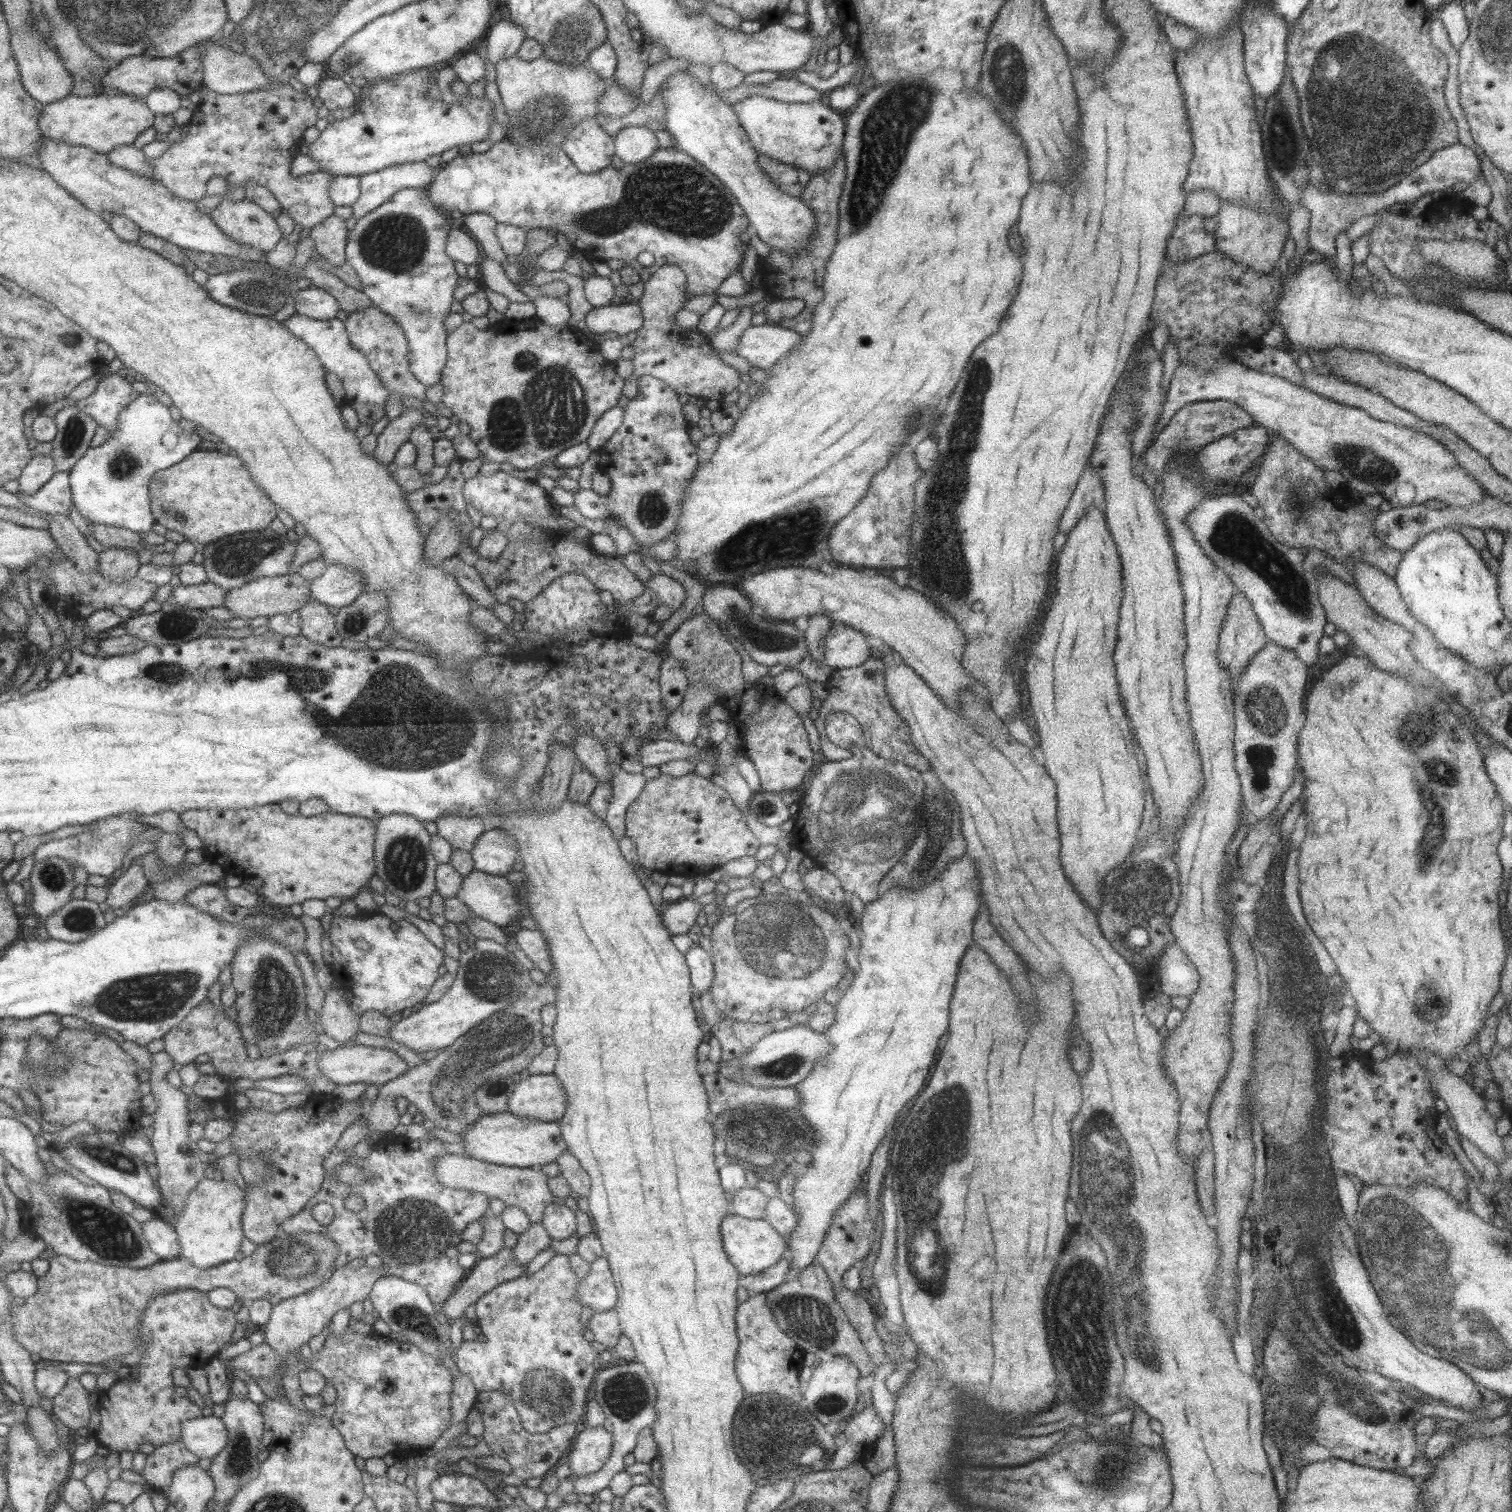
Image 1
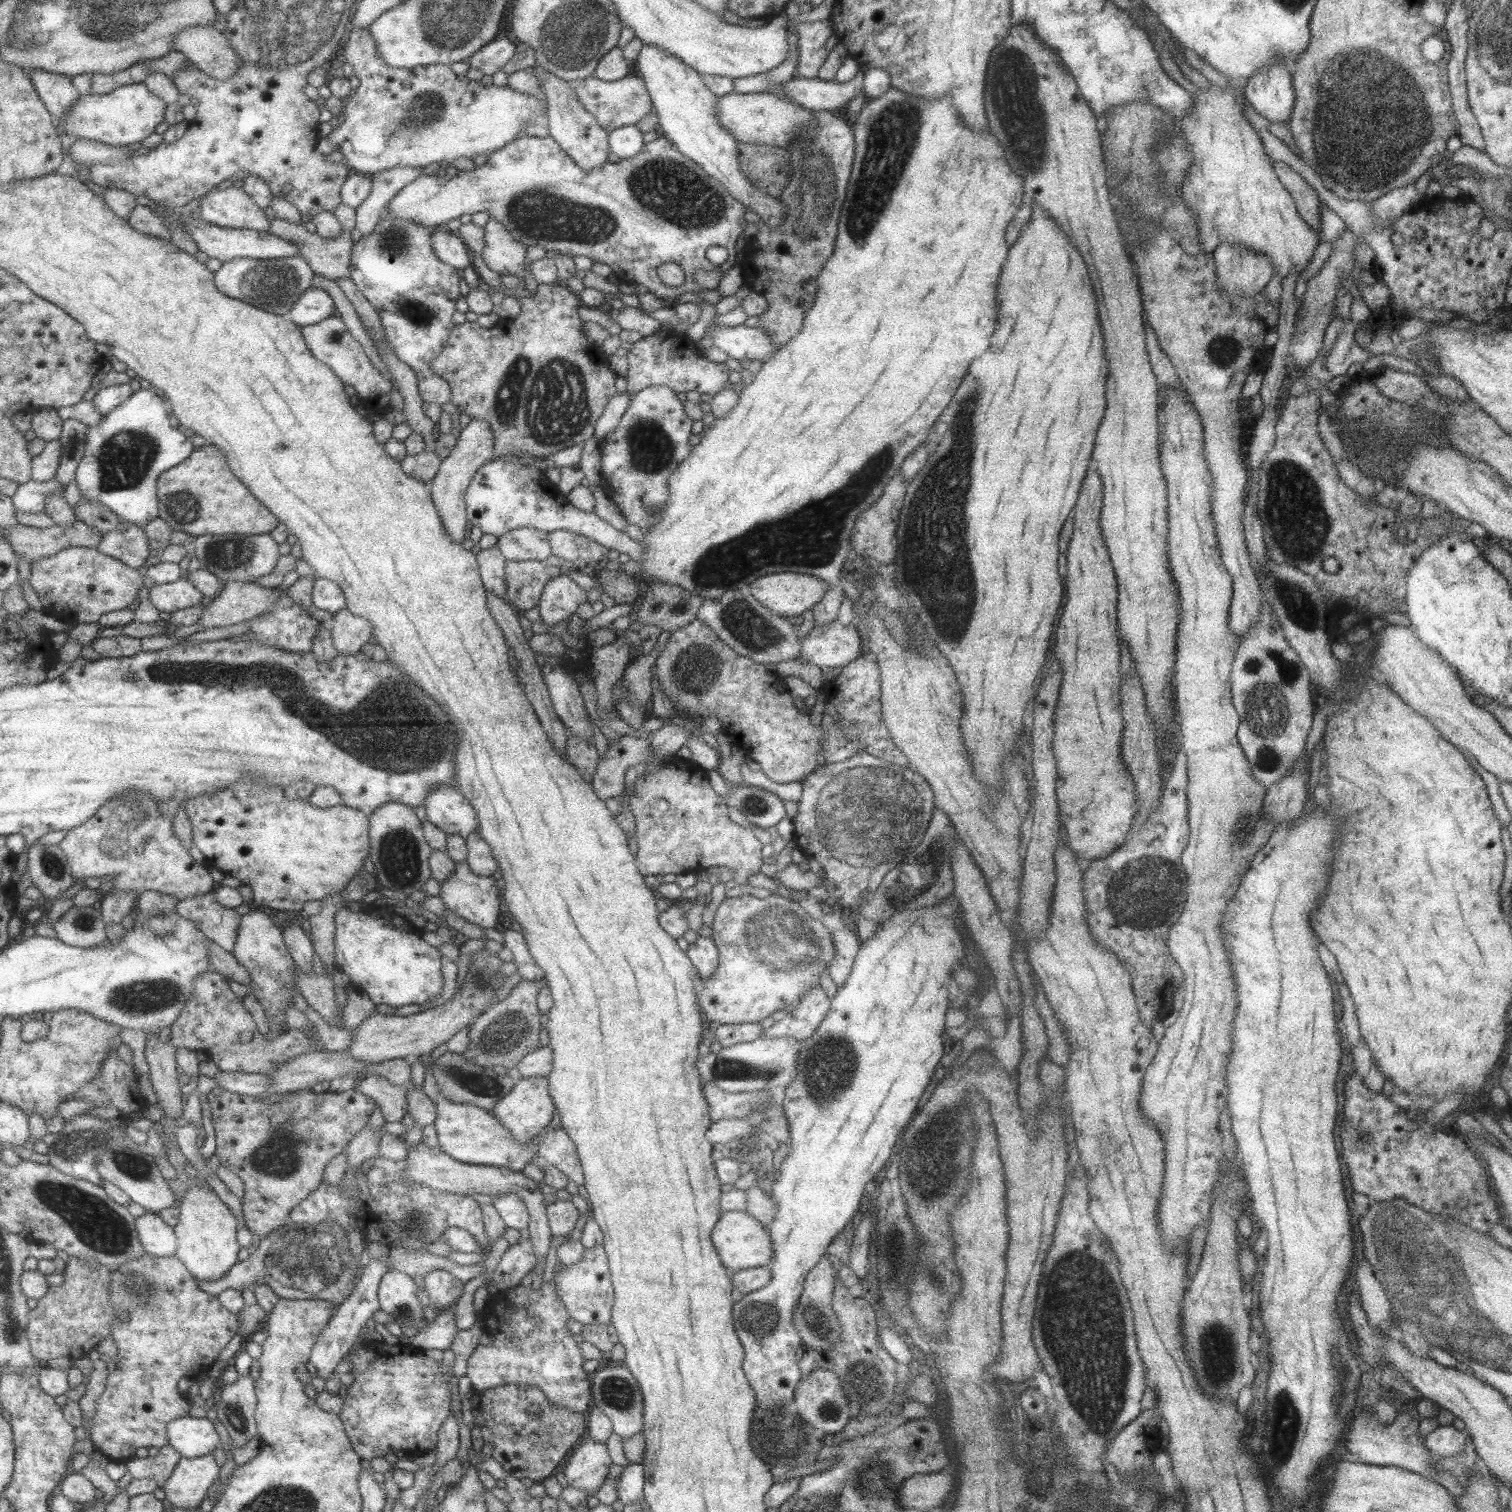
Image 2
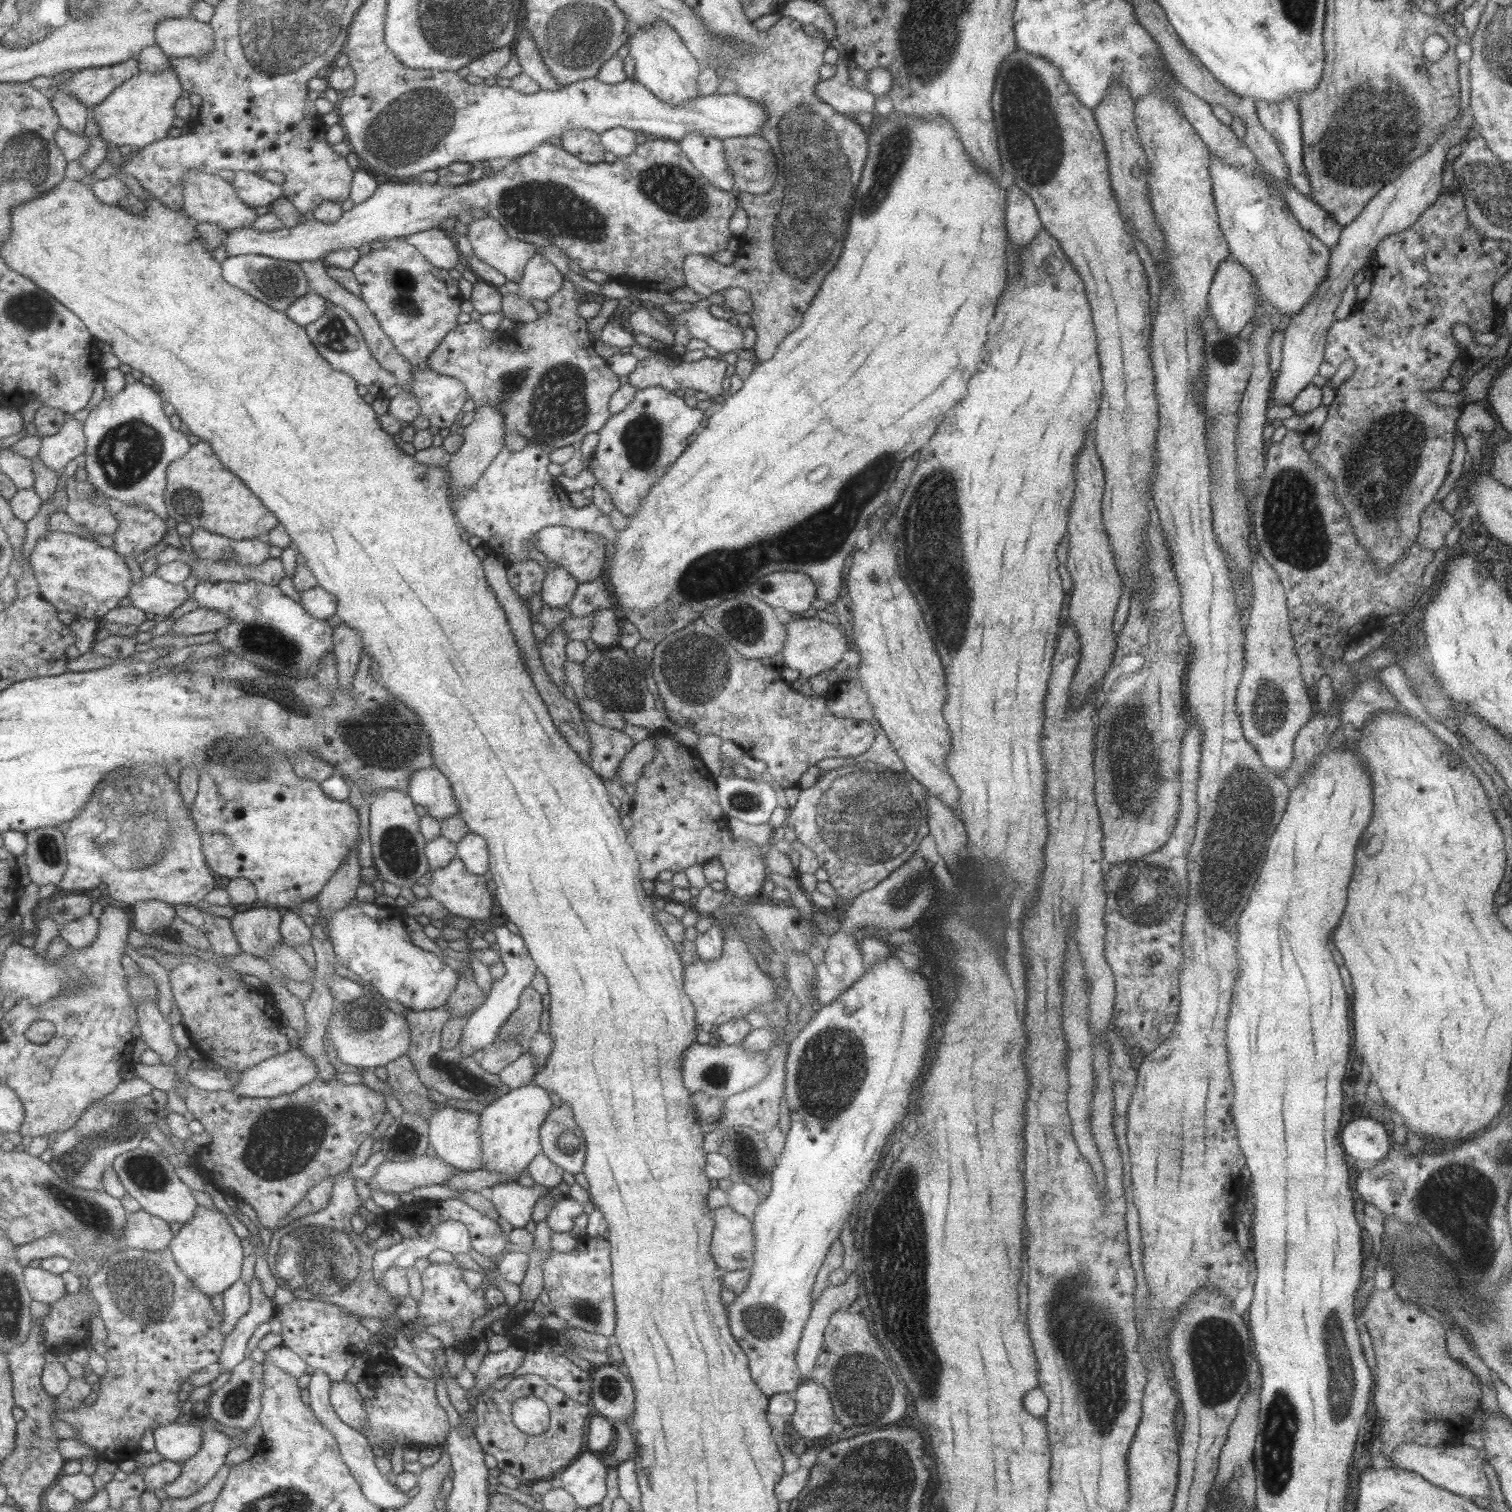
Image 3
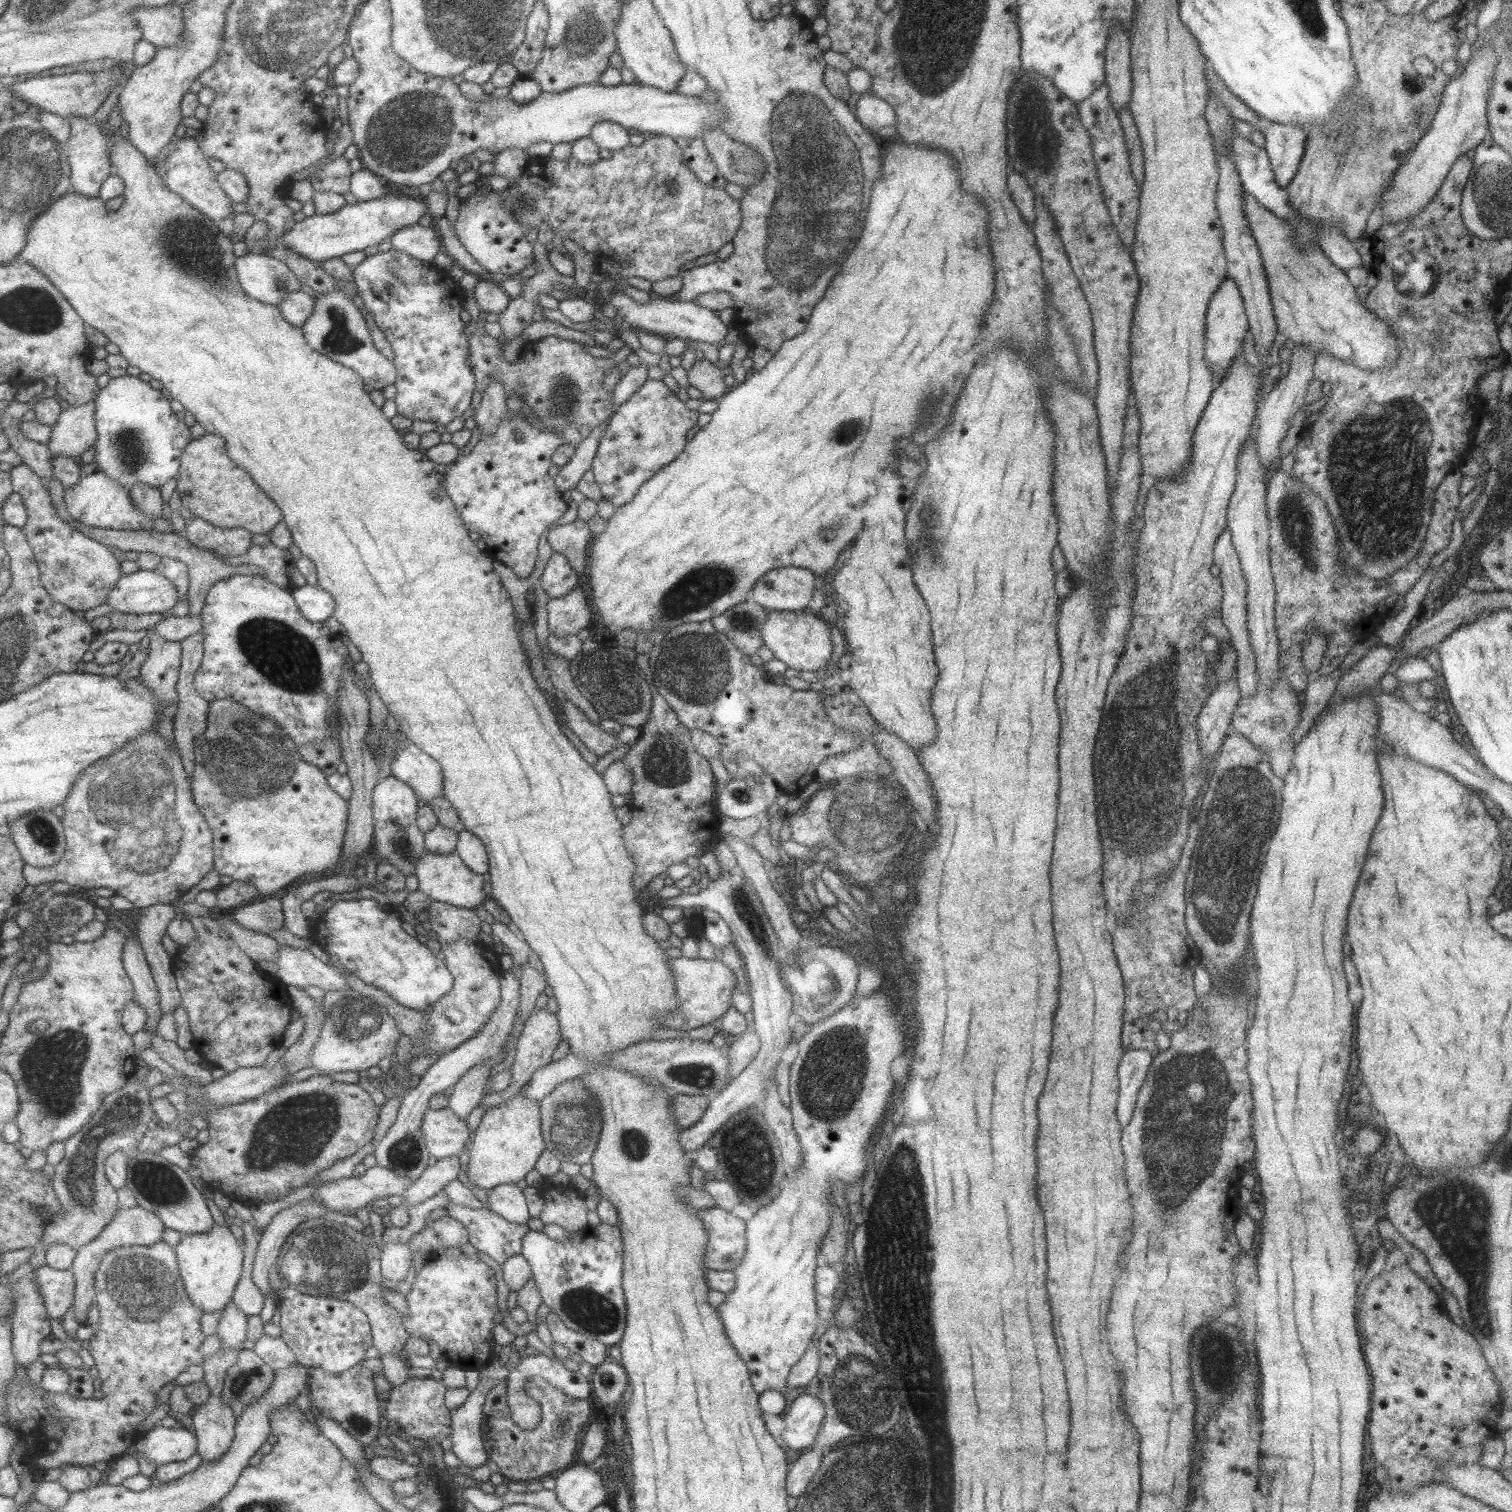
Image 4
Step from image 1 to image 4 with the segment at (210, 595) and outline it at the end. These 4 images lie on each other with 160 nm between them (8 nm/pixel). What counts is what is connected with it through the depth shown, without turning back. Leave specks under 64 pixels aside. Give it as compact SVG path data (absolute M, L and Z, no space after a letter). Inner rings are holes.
M156 569L143 570L123 575L116 589L110 594L108 604L115 611L135 614L153 614L170 611L180 601L179 589L175 583Z

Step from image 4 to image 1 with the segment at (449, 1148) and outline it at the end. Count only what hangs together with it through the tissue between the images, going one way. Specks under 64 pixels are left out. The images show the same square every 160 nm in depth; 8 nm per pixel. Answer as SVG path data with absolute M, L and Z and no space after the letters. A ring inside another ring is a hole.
M509 1111L499 1113L482 1113L481 1118L462 1132L464 1141L461 1144L468 1154L496 1165L517 1166L519 1168L540 1168L543 1164L555 1162L560 1154L567 1151L560 1133L559 1120L545 1122L535 1117L519 1118Z

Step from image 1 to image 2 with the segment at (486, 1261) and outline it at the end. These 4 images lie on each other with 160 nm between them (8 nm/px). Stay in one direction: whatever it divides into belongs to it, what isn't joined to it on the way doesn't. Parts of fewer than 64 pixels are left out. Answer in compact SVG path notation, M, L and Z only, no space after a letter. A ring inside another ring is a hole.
M454 1306L441 1309L437 1312L435 1319L426 1328L418 1331L407 1342L418 1351L436 1350L444 1351L452 1345L456 1335Z

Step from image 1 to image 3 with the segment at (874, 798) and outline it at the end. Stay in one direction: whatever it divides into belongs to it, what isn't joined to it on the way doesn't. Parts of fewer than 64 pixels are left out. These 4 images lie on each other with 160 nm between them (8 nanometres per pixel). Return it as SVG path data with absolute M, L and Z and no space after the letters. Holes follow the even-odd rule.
M857 762L818 775L817 782L800 789L799 798L791 810L787 810L783 828L793 830L796 839L811 849L818 866L828 875L828 882L836 896L852 900L864 890L883 881L893 870L914 853L917 844L928 834L925 815L926 790L906 771L895 772L873 762Z

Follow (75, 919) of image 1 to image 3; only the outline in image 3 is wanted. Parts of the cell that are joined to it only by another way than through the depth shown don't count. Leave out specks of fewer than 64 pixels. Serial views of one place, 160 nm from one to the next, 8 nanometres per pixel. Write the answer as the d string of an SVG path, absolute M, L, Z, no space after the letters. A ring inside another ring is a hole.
M93 914L82 916L72 920L62 928L59 928L59 935L73 948L84 950L91 946L100 933L100 919Z

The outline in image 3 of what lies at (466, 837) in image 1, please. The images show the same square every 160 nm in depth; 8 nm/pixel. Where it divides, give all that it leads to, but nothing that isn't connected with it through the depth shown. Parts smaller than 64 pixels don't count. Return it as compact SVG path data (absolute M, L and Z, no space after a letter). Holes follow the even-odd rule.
M434 766L415 771L407 784L407 797L433 819L441 821L459 814L451 785Z

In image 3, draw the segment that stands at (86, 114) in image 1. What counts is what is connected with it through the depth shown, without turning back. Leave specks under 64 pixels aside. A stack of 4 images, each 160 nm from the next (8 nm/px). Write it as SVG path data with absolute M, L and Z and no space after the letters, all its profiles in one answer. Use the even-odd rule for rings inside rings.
M169 66L157 75L141 71L118 86L106 101L91 108L91 116L100 127L99 135L107 142L118 147L128 144L135 152L167 136L173 128L173 120L178 117L176 102L181 94L182 81L175 67Z

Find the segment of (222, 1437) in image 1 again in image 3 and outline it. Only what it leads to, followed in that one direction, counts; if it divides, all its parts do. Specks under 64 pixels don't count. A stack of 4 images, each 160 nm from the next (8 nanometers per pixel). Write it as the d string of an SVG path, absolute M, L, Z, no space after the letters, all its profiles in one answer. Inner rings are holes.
M197 1418L188 1423L175 1421L154 1430L155 1449L167 1460L185 1463L202 1449L204 1434L203 1422Z

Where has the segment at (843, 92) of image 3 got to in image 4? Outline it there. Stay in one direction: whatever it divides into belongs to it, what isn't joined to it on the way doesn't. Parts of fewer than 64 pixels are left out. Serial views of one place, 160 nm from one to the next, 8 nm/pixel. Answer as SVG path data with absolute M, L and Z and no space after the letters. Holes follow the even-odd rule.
M862 93L855 102L855 116L865 128L871 131L882 126L894 125L896 119L891 105L872 93Z

